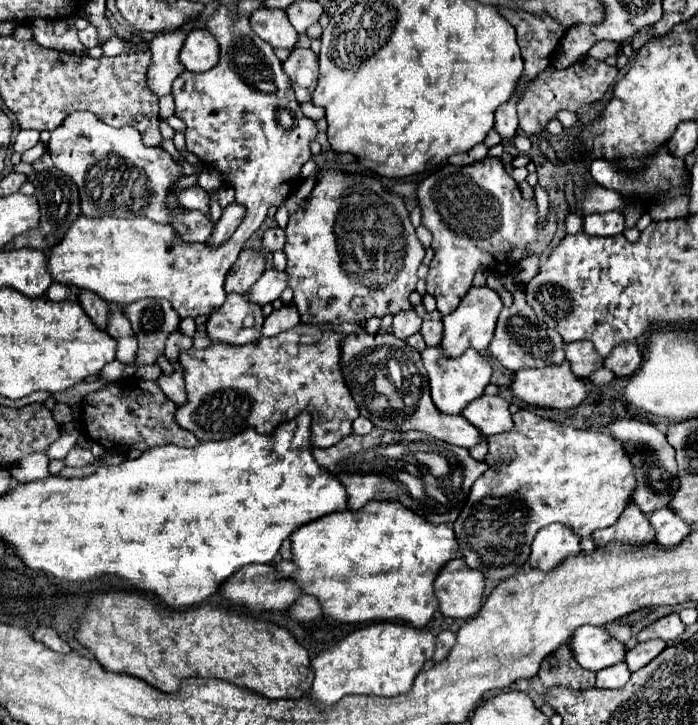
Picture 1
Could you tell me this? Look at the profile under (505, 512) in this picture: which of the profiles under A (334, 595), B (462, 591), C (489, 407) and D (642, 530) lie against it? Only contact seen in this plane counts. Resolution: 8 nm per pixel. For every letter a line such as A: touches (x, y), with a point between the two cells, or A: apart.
A: touches (456, 541)
B: touches (473, 568)
C: touches (503, 432)
D: touches (615, 520)

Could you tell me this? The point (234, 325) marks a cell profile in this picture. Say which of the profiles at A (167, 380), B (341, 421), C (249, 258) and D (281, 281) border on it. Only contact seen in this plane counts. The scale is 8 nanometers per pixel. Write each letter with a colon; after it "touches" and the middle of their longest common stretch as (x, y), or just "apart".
A: apart
B: touches (237, 345)
C: touches (236, 293)
D: touches (252, 301)

